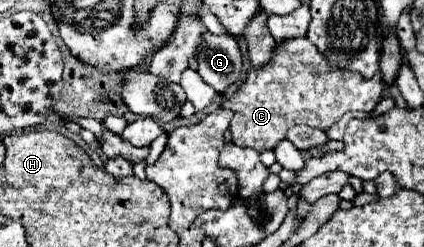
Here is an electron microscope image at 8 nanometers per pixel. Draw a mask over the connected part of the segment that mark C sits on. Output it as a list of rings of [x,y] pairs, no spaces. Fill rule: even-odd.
[[[293,38],[275,46],[267,66],[251,68],[245,84],[233,98],[223,102],[223,108],[235,112],[229,126],[233,144],[263,152],[277,146],[291,126],[307,124],[311,128],[329,130],[345,112],[371,112],[379,100],[381,74],[375,74],[373,80],[365,80],[357,72],[335,70],[307,38]]]

